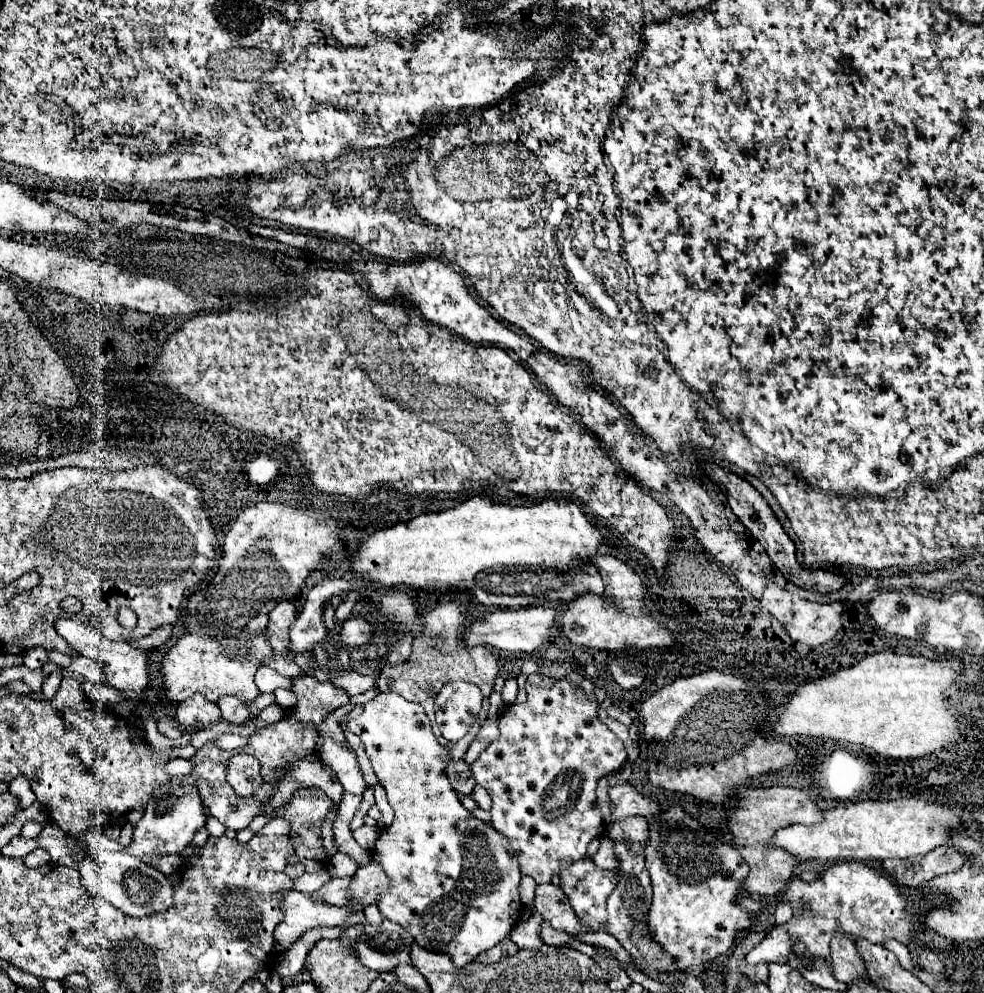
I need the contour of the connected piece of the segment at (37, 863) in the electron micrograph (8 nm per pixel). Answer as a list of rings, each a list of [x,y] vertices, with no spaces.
[[[34,849],[32,853],[28,853],[26,857],[24,857],[24,863],[28,865],[28,867],[42,867],[42,865],[46,865],[50,861],[50,855],[44,851],[44,849]]]

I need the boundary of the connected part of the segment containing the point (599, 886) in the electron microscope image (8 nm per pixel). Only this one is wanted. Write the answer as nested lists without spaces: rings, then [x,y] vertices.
[[[590,857],[562,865],[560,887],[568,895],[574,913],[590,929],[606,925],[606,899],[614,889],[614,871],[598,869]]]

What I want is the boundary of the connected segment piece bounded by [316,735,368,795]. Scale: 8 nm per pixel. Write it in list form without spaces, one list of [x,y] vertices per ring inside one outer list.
[[[320,735],[318,743],[316,743],[316,753],[322,757],[322,761],[326,765],[330,765],[334,769],[334,773],[338,775],[344,791],[354,793],[354,795],[364,793],[364,789],[368,785],[366,785],[366,781],[362,777],[356,751],[350,749],[348,743],[334,741],[328,735]]]

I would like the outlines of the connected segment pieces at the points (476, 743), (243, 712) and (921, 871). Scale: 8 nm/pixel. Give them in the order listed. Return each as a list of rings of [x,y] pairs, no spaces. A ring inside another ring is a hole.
[[[484,719],[482,725],[480,725],[480,731],[478,731],[478,735],[476,735],[476,739],[472,741],[472,745],[468,747],[468,751],[466,751],[466,755],[464,755],[464,761],[466,761],[468,765],[472,765],[472,763],[478,759],[478,755],[480,755],[496,737],[498,737],[498,719]]]
[[[232,695],[220,697],[218,705],[220,705],[220,711],[222,711],[222,719],[226,719],[228,723],[240,725],[240,723],[246,723],[246,721],[252,719],[250,705],[246,701],[242,701],[240,697],[232,697]]]
[[[952,845],[936,847],[934,851],[922,857],[910,859],[888,859],[884,861],[884,869],[898,881],[898,885],[920,887],[922,883],[950,871],[958,871],[968,855],[958,853]]]

